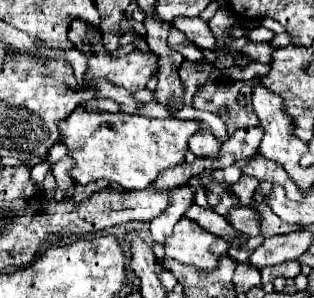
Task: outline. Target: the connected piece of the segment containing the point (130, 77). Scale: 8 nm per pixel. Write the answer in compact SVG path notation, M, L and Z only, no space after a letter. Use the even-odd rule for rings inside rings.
M75 19L75 21L71 21L71 25L69 25L69 33L67 33L69 41L73 43L73 47L75 47L77 51L85 53L85 57L87 57L85 83L91 85L95 79L107 79L109 83L119 85L119 87L123 87L123 89L127 89L127 91L131 91L131 93L135 93L137 89L143 89L145 83L149 81L149 77L157 71L157 55L153 55L153 53L141 53L141 51L133 51L133 53L129 53L129 55L121 57L121 59L117 59L117 57L109 57L109 53L103 49L103 45L101 45L101 41L99 41L97 37L91 35L91 43L85 43L85 35L93 33L93 31L85 31L85 27L87 27L85 21Z

